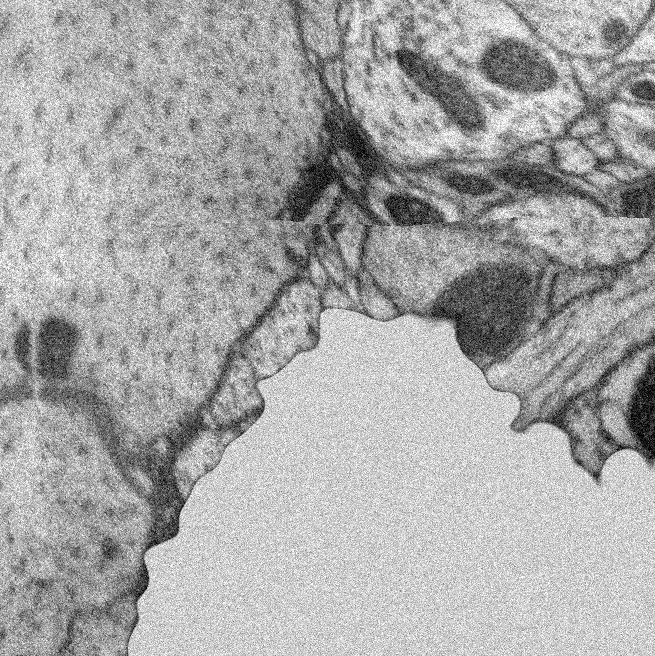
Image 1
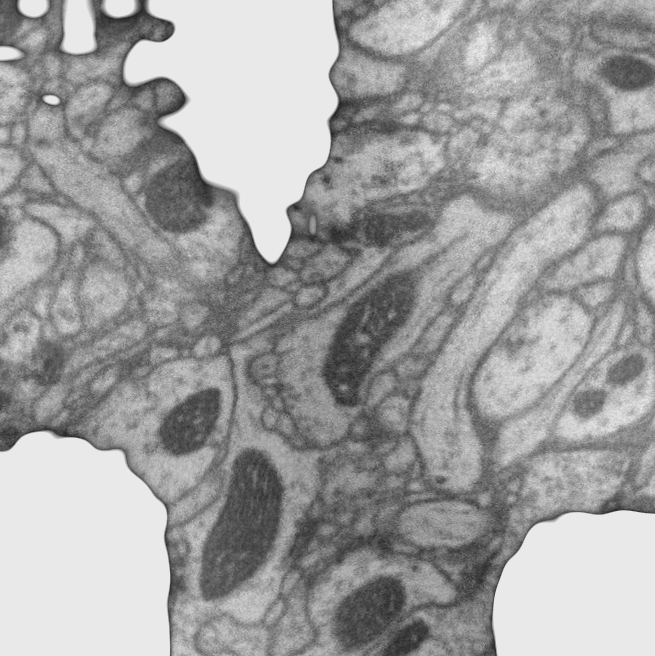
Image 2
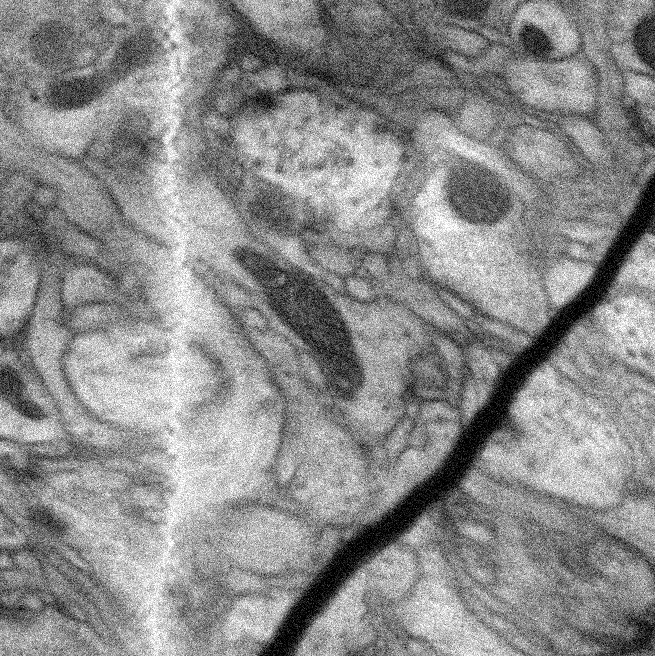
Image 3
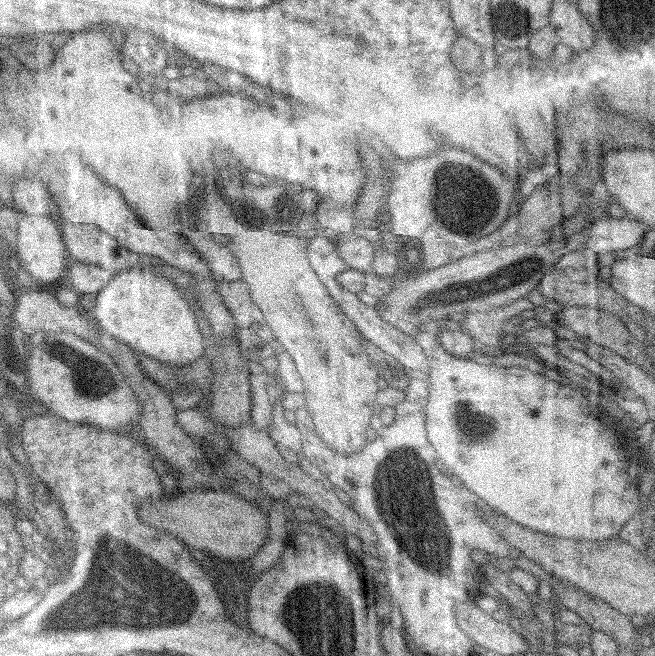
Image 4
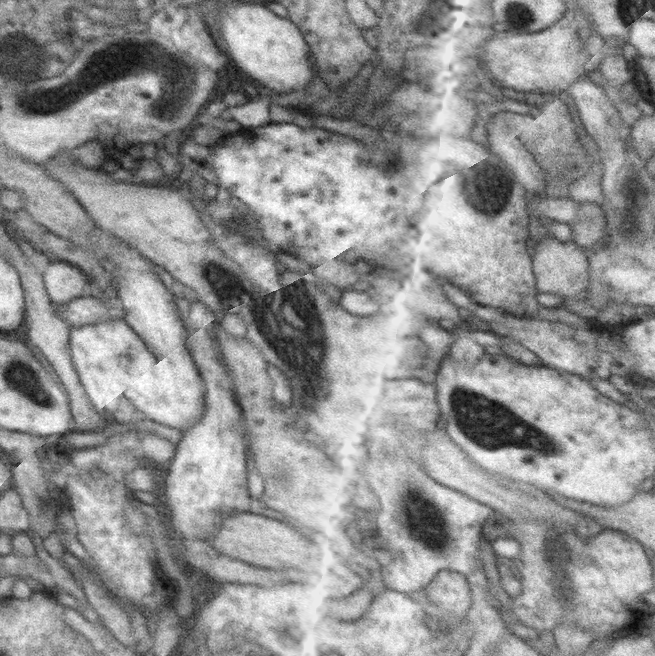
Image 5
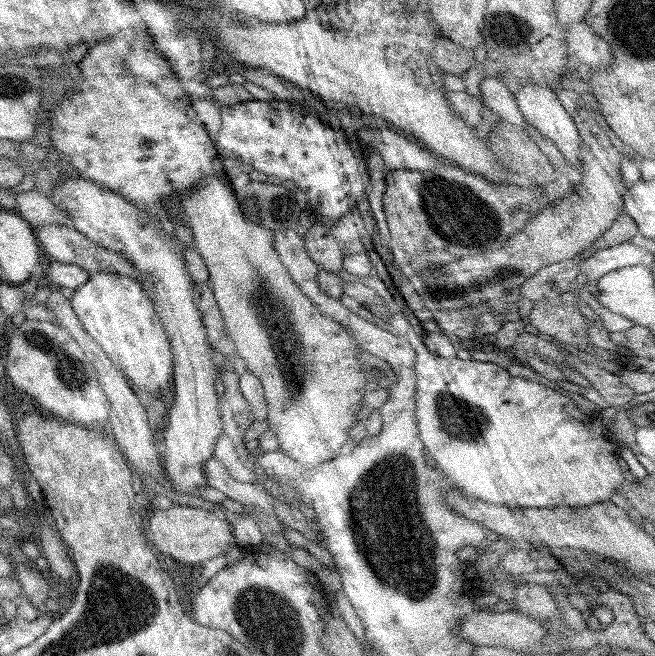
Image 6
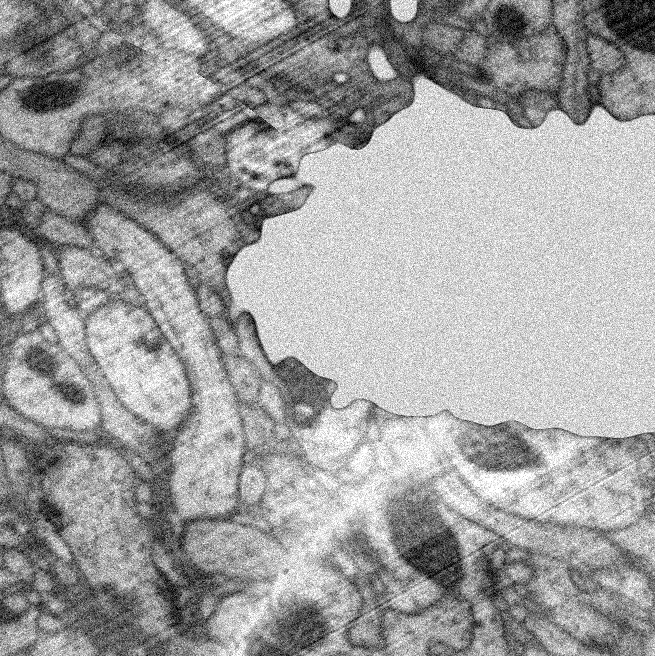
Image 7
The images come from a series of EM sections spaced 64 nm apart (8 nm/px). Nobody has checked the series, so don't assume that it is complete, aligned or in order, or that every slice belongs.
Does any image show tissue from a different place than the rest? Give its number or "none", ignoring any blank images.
1

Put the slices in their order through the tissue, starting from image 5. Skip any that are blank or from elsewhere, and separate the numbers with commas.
5, 3, 7, 2, 6, 4

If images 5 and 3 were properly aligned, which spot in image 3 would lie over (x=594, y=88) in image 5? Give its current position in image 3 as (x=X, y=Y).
(x=595, y=130)

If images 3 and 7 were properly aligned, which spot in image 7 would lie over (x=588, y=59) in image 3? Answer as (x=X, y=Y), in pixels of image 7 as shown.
(x=559, y=30)

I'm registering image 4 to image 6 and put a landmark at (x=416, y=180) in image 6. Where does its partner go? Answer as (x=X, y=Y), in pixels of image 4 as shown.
(x=434, y=171)

